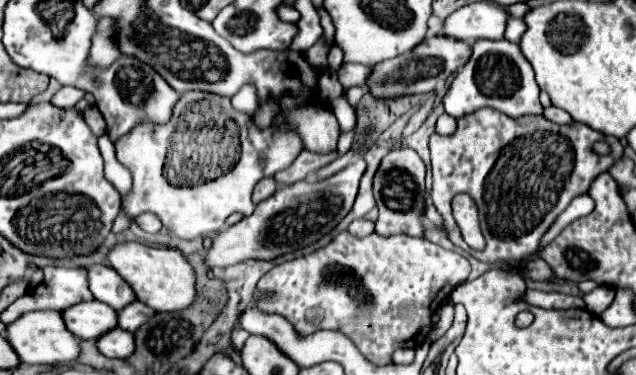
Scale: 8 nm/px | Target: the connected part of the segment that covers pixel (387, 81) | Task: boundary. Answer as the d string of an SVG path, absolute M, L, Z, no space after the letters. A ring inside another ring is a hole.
M426 36L414 50L406 52L404 56L396 56L392 60L376 64L372 74L370 74L368 90L378 98L432 92L452 72L462 68L468 62L470 54L472 54L472 44L470 42L452 40L452 38L440 38L440 36Z

